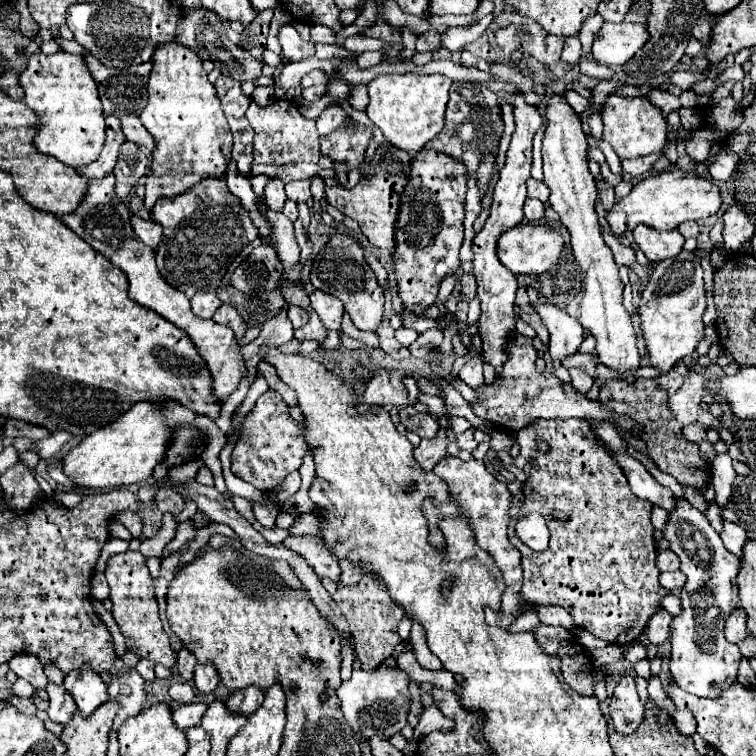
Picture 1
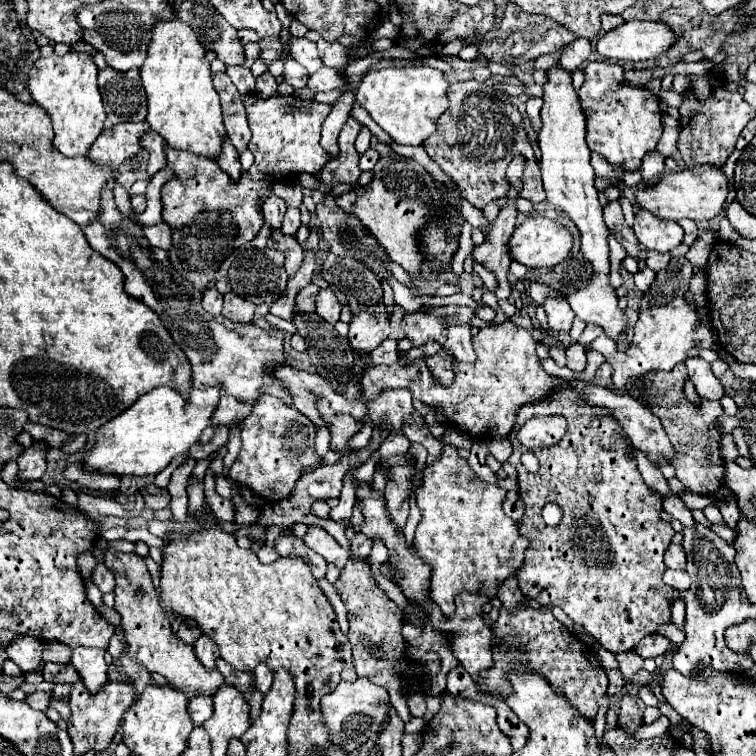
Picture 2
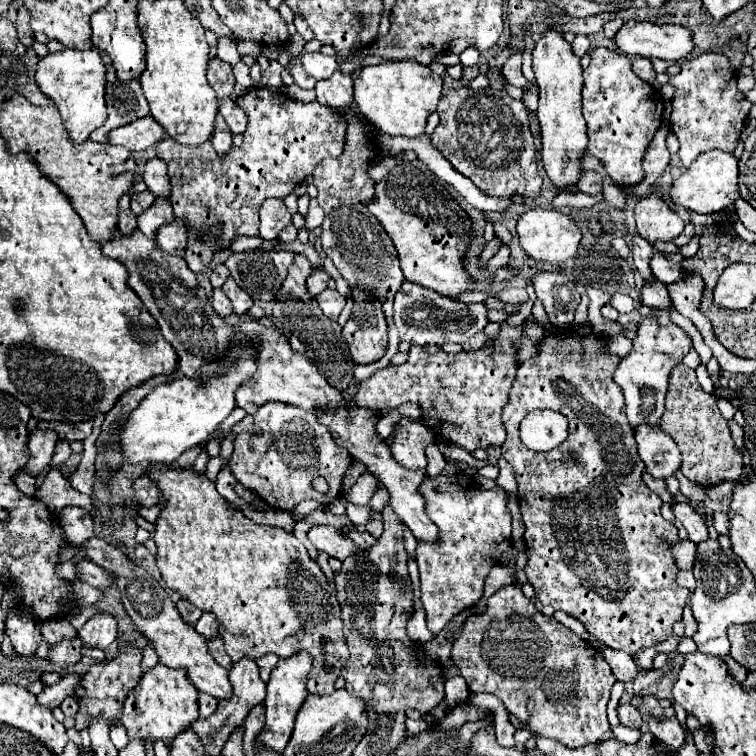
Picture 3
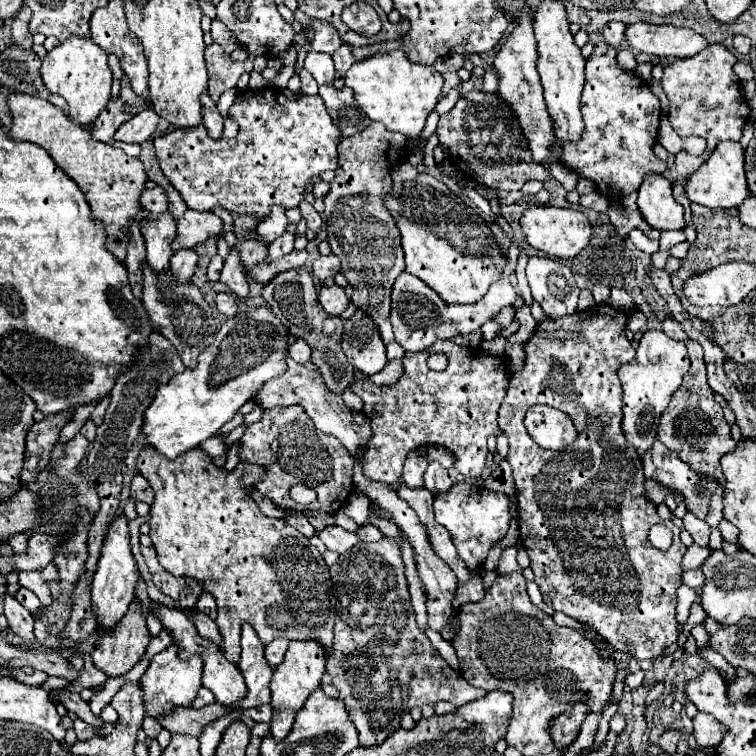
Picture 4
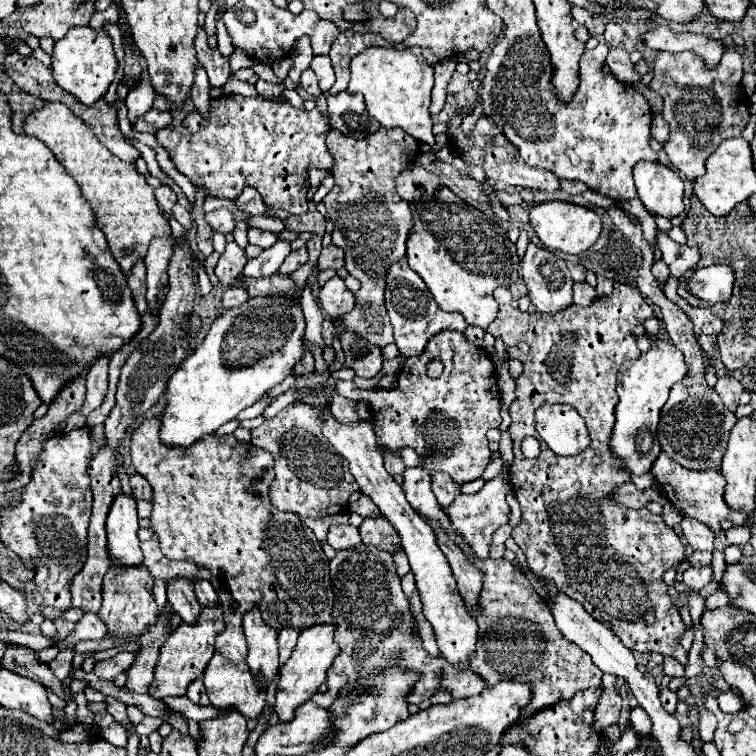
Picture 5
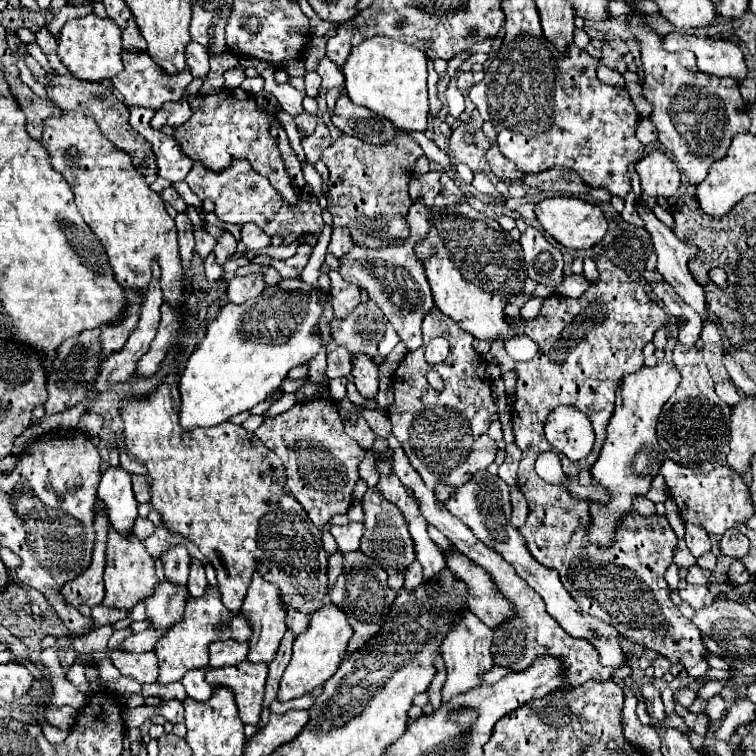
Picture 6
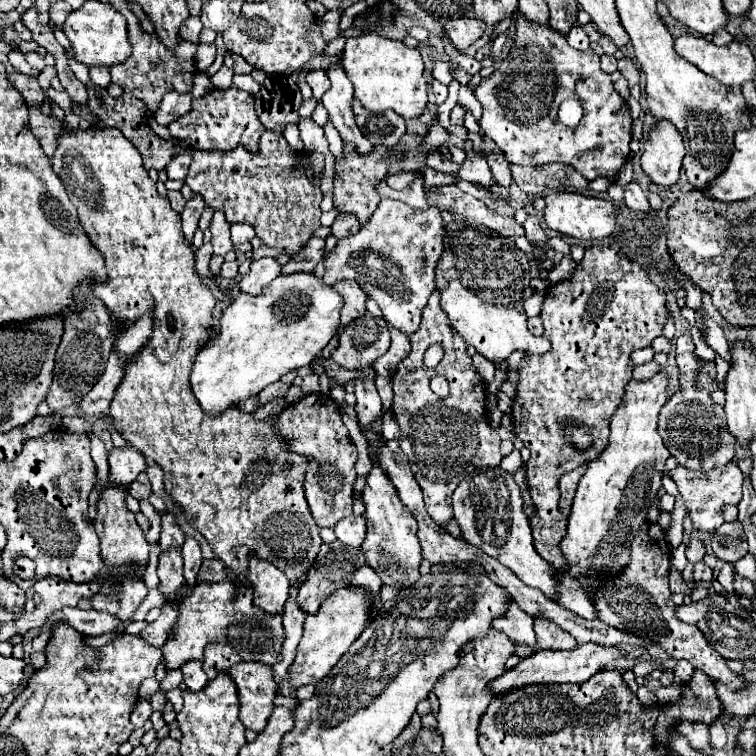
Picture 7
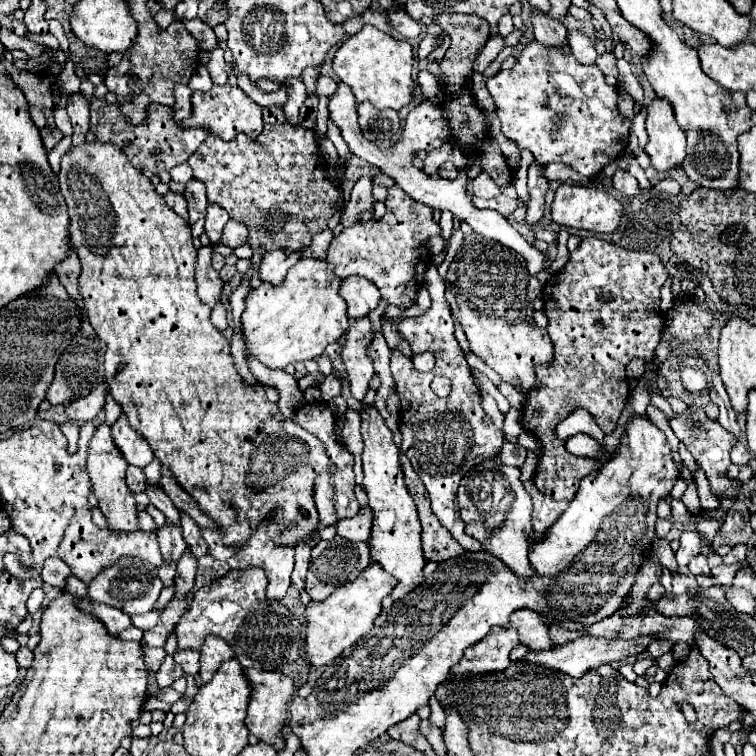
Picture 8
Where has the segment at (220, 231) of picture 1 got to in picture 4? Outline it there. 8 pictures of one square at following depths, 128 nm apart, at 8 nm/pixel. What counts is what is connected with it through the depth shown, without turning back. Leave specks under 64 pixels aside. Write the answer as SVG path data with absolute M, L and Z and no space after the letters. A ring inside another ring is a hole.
M266 86L262 90L240 92L228 112L240 126L240 134L234 140L212 140L204 126L190 130L170 130L154 140L156 158L168 182L180 192L188 210L212 212L216 206L230 214L256 216L258 222L268 216L272 204L294 208L304 200L304 188L312 176L324 170L334 170L338 160L338 144L344 138L332 124L320 96L302 96L300 100L286 98L278 88Z

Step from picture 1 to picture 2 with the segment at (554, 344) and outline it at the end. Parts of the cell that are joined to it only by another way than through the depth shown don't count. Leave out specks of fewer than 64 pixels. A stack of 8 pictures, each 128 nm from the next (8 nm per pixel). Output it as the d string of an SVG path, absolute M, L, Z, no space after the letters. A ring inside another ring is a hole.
M546 298L544 304L546 310L546 318L548 318L548 326L556 332L568 332L574 320L574 312L568 306L566 298Z

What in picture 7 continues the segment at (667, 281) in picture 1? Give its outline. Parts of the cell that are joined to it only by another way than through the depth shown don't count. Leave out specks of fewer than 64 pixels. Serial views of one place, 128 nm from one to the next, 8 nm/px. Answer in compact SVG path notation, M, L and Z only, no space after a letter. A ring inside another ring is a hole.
M658 372L650 380L642 380L642 382L630 380L624 388L624 400L610 420L608 446L596 460L588 462L588 468L584 476L580 478L578 492L574 496L574 504L570 512L570 520L568 520L568 532L560 544L568 560L568 572L558 570L556 578L560 584L556 586L556 590L560 594L558 598L560 606L564 606L570 612L576 612L578 616L586 620L596 618L596 610L592 606L594 594L590 592L594 592L594 588L602 584L600 580L610 578L610 574L614 574L616 570L620 570L622 566L630 562L630 540L636 536L640 526L646 522L646 506L654 500L658 488L662 486L662 474L665 472L665 463L670 453L656 430L656 422L658 422L658 412L664 406L664 402L668 402L668 374L666 372Z

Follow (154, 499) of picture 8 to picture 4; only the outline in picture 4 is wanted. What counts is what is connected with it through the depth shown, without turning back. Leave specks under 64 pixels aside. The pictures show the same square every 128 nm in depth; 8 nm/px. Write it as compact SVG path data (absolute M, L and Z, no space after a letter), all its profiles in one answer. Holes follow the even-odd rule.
M196 610L192 612L190 618L194 620L200 636L204 636L206 640L212 640L220 650L224 650L224 644L222 644L222 640L220 640L220 630L218 630L218 626L216 626L216 622L214 622L212 618L208 618L206 614L200 616L200 612L196 612Z

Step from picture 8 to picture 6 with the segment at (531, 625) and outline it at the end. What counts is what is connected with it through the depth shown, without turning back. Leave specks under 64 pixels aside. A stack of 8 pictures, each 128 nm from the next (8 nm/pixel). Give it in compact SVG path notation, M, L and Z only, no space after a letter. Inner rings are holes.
M448 548L446 558L454 578L462 580L468 586L470 612L490 628L498 628L500 624L504 624L504 620L512 616L512 604L508 604L508 600L504 600L504 596L492 586L486 570L472 564L472 560L456 552L456 548Z

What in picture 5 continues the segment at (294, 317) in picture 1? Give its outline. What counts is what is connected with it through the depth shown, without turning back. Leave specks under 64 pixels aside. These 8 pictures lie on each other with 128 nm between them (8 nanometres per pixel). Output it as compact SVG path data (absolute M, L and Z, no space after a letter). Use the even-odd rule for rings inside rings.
M330 244L328 248L322 250L316 268L318 268L318 270L328 270L328 268L338 270L338 268L342 268L342 266L344 266L344 250L338 248L338 246L334 246L334 244Z

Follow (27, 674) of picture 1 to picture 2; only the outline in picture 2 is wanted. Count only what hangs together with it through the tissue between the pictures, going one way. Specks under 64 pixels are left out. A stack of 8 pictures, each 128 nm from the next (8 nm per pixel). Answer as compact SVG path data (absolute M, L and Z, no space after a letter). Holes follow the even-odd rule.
M18 636L6 648L6 654L22 672L34 672L42 664L42 642L30 636Z

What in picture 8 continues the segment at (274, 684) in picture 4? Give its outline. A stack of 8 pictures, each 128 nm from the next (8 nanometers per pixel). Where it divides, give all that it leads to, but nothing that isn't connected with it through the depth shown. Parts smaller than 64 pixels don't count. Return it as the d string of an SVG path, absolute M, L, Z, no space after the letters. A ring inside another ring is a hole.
M372 562L354 582L336 588L332 596L328 596L324 602L310 602L306 608L306 652L304 660L308 666L326 666L332 660L336 660L344 648L350 648L360 638L364 638L376 616L380 614L382 598L392 592L396 586L396 580L388 576L380 564Z

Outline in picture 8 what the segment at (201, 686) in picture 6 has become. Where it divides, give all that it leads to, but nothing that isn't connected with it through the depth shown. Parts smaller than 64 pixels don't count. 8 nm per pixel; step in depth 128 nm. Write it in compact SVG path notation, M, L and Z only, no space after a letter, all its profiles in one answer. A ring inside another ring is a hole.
M178 650L174 652L174 660L182 666L184 674L190 674L190 676L198 676L198 670L200 670L200 652L196 650Z

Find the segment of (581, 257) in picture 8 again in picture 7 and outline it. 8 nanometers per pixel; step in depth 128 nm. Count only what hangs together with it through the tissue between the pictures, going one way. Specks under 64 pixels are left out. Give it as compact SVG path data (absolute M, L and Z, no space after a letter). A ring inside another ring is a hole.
M606 246L588 248L584 260L576 266L574 276L568 282L554 284L546 292L540 318L544 326L542 336L552 342L552 348L542 356L528 356L518 364L518 394L512 406L512 420L514 420L514 434L532 452L530 460L526 462L526 478L528 478L530 498L536 506L536 512L530 516L534 548L554 568L564 568L564 556L560 556L558 546L560 540L564 538L564 528L568 526L568 516L564 516L558 508L558 500L560 500L558 476L562 476L564 472L572 472L574 468L586 464L588 460L598 458L600 452L606 448L610 434L608 424L612 412L616 412L616 408L620 406L624 396L624 386L632 378L634 364L630 360L630 354L638 348L650 346L652 340L662 334L662 328L668 320L668 310L664 300L666 294L650 282L648 274L636 262L620 258L618 254L614 254L614 250ZM572 418L584 420L594 436L594 444L584 452L576 452L576 448L566 444L560 434L562 432L560 422Z

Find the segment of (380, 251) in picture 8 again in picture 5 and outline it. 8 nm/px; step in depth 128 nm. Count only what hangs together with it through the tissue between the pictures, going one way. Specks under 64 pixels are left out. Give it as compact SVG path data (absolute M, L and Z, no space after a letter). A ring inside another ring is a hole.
M402 258L400 262L396 262L386 278L386 308L388 308L388 316L394 328L394 340L396 346L400 350L402 356L418 356L420 352L424 352L428 340L432 336L436 336L442 330L458 330L464 332L468 322L464 320L464 316L460 316L460 312L444 312L436 300L432 300L432 294L428 292L424 280L410 270L410 266L406 264L406 258Z

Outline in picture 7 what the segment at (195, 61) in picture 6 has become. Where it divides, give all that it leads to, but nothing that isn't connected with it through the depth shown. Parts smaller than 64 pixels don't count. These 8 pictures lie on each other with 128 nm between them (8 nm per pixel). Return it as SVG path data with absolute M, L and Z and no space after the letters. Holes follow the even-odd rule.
M190 16L186 22L184 22L184 26L180 28L180 36L184 38L184 40L188 40L188 42L192 42L192 44L200 44L200 32L202 32L202 22L200 22L200 18L194 18L194 16Z

